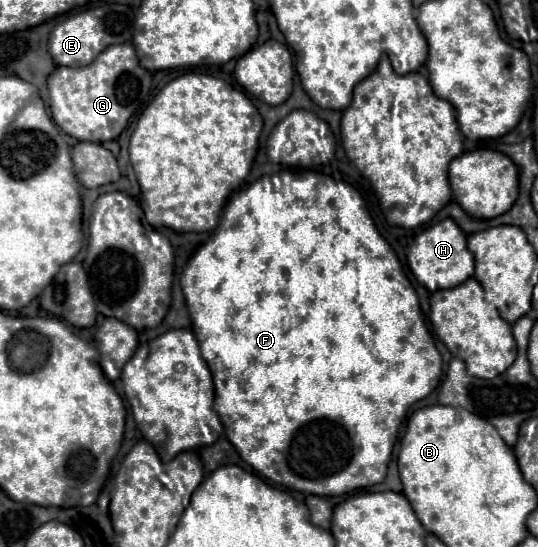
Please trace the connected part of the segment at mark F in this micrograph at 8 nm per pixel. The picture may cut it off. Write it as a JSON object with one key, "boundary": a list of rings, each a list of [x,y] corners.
{"boundary":[[[286,170],[261,176],[249,188],[239,190],[229,198],[219,226],[211,238],[195,250],[185,266],[181,288],[193,320],[193,334],[197,336],[201,354],[213,374],[217,394],[213,408],[221,418],[228,440],[258,475],[271,484],[317,496],[341,496],[383,482],[399,426],[409,406],[437,388],[443,374],[443,360],[425,324],[411,282],[403,276],[393,248],[377,232],[365,201],[356,189],[346,182],[309,170]]]}

